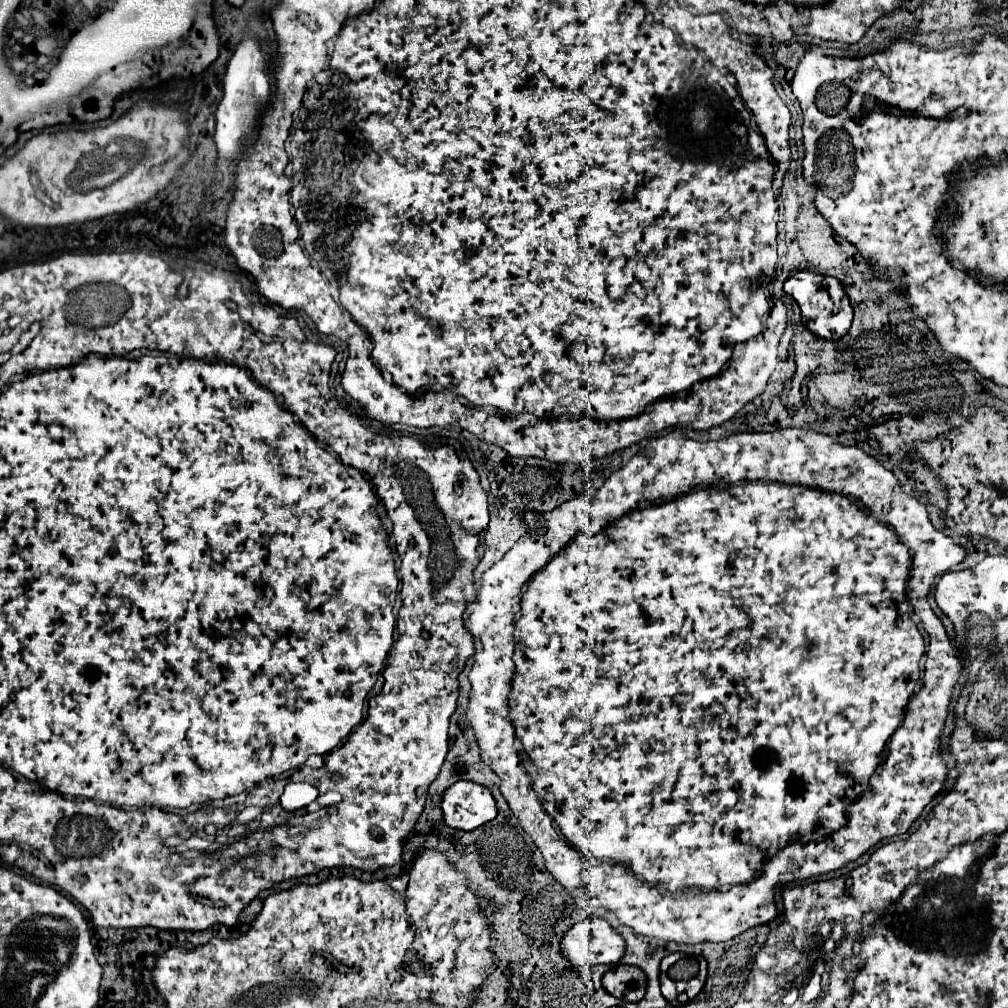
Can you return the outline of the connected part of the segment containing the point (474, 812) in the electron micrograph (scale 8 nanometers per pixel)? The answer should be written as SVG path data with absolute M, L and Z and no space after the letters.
M457 781L451 785L441 803L449 827L473 831L497 817L497 805L485 785L473 781Z

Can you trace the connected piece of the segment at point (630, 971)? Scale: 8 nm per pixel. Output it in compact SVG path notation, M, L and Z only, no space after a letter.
M621 963L621 965L613 965L603 975L603 987L617 999L639 1001L645 995L647 979L641 969Z

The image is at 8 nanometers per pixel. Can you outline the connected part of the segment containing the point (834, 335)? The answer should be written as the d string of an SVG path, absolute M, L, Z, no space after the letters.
M799 269L785 281L785 293L789 293L799 303L803 323L815 335L819 335L823 339L839 339L841 335L847 333L847 329L853 321L853 307L849 303L843 283L837 281L835 277L819 275L809 269Z

